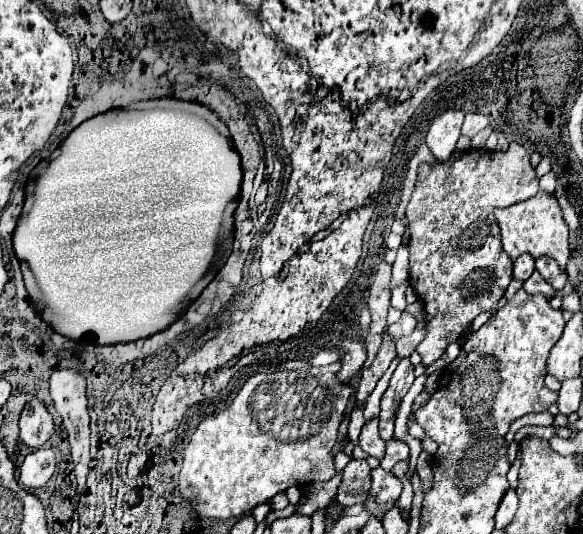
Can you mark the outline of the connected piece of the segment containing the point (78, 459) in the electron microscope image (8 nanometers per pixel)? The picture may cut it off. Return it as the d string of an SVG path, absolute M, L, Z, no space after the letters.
M54 370L50 376L50 396L54 400L56 410L62 414L64 428L68 432L68 440L72 446L72 460L76 464L76 480L78 488L84 488L88 462L90 462L90 416L88 416L88 400L86 400L86 378L76 370Z

